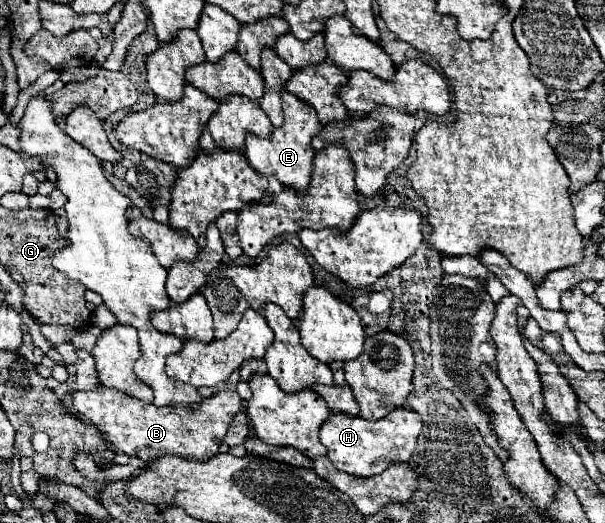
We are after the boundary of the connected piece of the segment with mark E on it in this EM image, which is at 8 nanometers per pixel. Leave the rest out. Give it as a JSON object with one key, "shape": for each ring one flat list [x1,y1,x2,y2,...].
{"shape":[[286,89,280,91,282,95,282,111,284,111,284,125,274,127,268,139,262,139,254,133,246,135,246,159,248,163,260,171,262,175,274,175,284,185,294,187,298,191,306,191,310,177,312,177,312,161,314,161,314,149,310,145,312,137,320,133,320,119,316,111,296,95,290,95]]}

